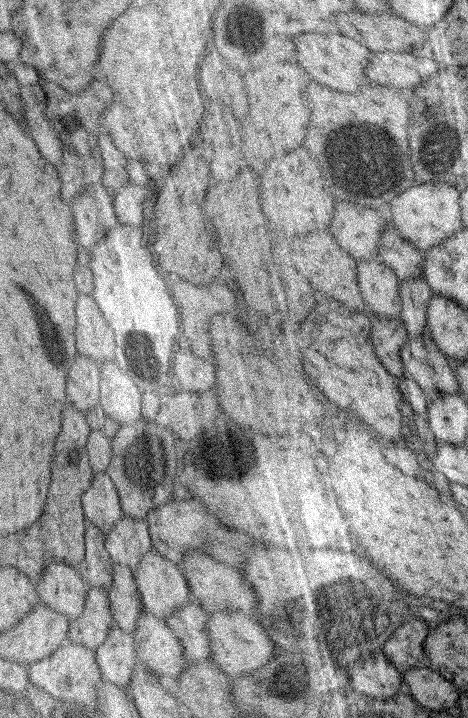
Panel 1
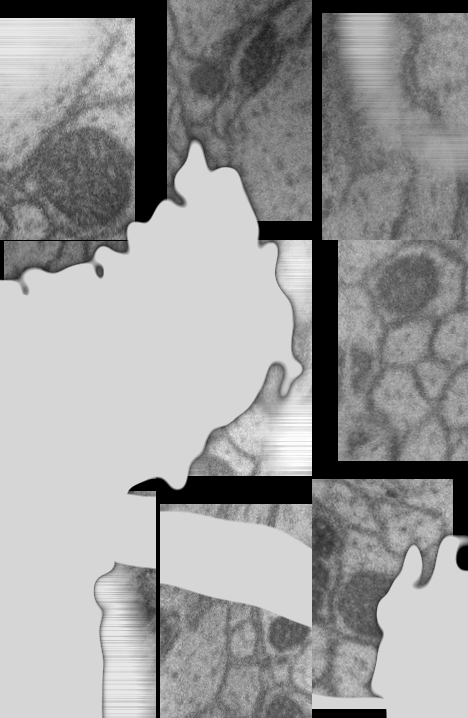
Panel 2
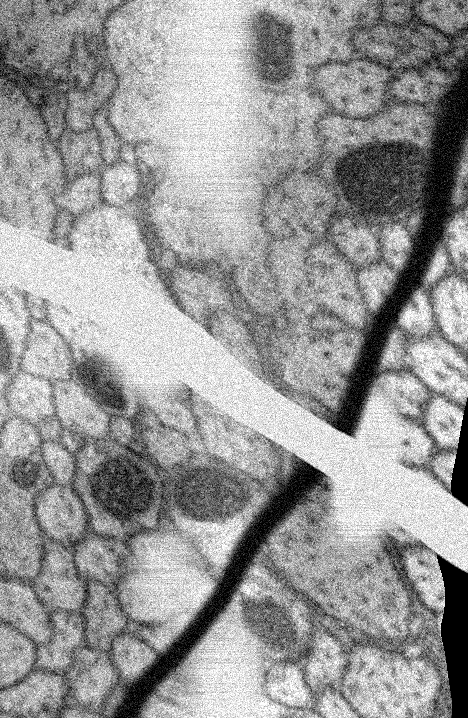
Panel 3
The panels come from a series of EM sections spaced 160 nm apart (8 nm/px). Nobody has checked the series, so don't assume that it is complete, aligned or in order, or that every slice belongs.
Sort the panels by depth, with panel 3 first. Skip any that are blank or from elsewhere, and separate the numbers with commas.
3, 1, 2

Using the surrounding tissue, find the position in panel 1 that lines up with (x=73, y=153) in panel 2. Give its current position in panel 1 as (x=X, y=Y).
(x=378, y=599)

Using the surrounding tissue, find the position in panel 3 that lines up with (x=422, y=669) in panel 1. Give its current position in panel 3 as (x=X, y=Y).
(x=350, y=713)

